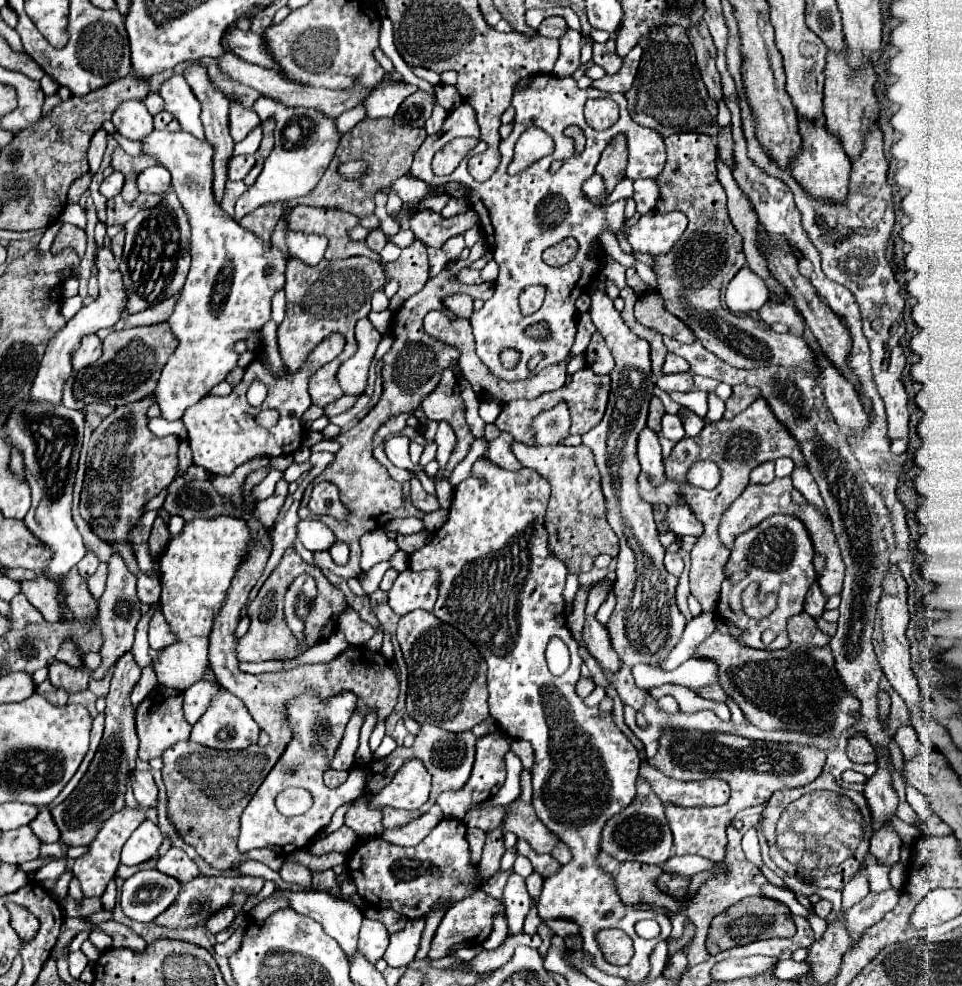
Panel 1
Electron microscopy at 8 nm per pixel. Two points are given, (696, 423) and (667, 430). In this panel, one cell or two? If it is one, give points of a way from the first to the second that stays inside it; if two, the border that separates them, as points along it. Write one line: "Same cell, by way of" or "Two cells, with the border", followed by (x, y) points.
Two cells, with the border (678, 414), (680, 416), (680, 419), (682, 420), (686, 436)

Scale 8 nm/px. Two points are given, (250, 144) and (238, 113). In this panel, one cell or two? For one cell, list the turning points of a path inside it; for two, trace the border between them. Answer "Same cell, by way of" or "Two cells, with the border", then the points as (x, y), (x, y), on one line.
Two cells, with the border (235, 143), (237, 144), (243, 141), (255, 127), (261, 125)

